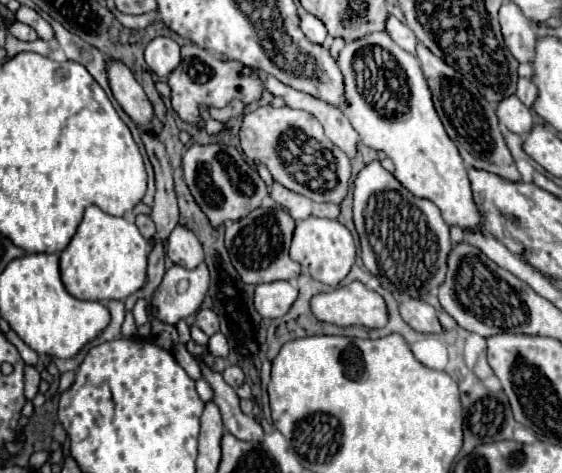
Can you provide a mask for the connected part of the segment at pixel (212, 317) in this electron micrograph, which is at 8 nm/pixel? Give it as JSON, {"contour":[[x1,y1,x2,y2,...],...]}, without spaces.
{"contour":[[202,308,196,312,196,326,200,326,208,336,216,334,220,330,220,320,218,320,218,314,214,310,208,310,208,308]]}

